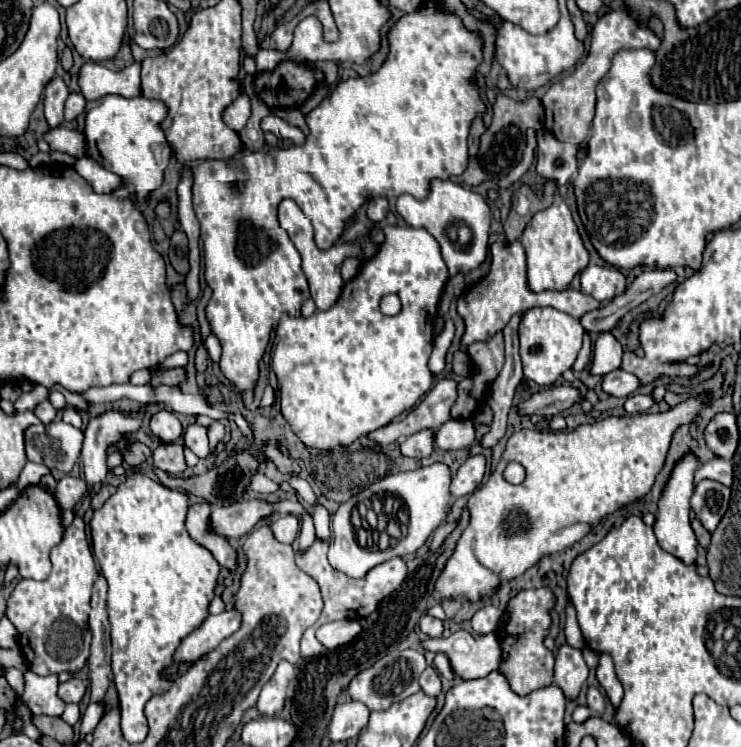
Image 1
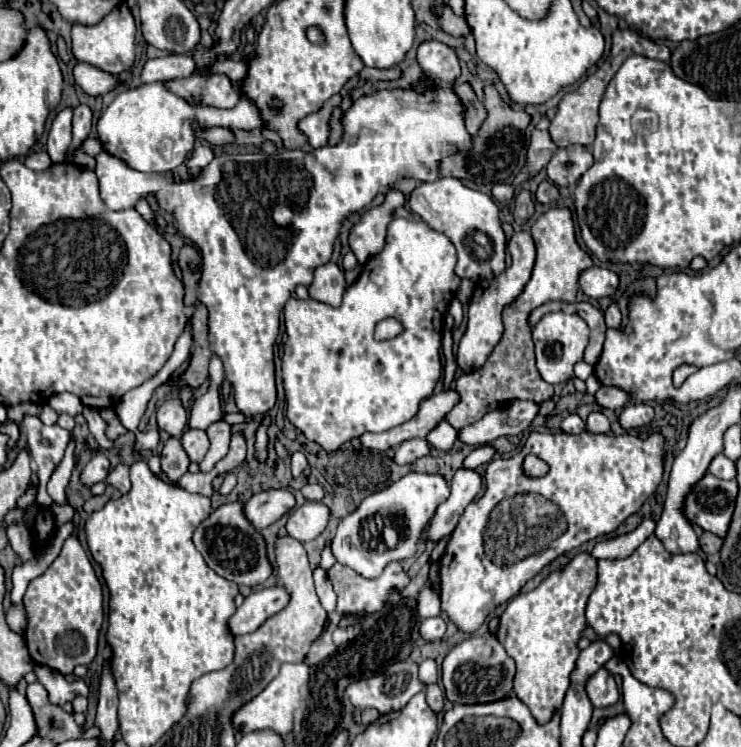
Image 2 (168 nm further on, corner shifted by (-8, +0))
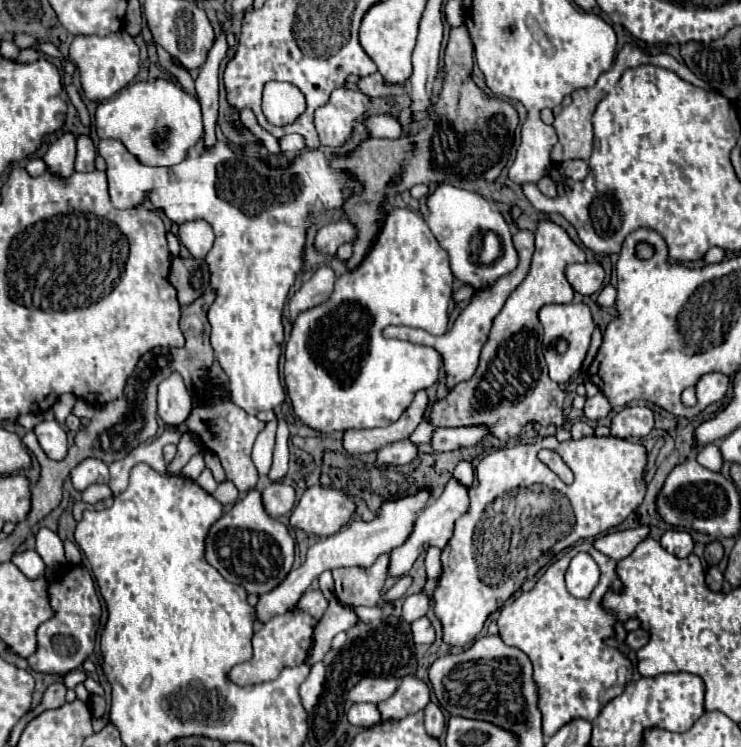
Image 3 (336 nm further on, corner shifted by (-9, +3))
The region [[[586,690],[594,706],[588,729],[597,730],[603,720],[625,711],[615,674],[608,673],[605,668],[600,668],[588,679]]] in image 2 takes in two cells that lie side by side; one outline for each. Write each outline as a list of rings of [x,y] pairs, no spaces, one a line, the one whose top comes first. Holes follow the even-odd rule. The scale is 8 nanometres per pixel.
[[[600,668],[588,679],[586,690],[594,708],[605,709],[614,706],[621,697],[615,674],[608,673],[605,668]]]
[[[622,696],[620,697],[618,703],[616,703],[614,706],[605,709],[594,708],[592,717],[590,718],[591,720],[588,724],[588,729],[597,730],[603,720],[607,719],[610,716],[613,716],[614,714],[618,714],[618,712],[623,711],[625,711],[625,708],[622,702]]]

